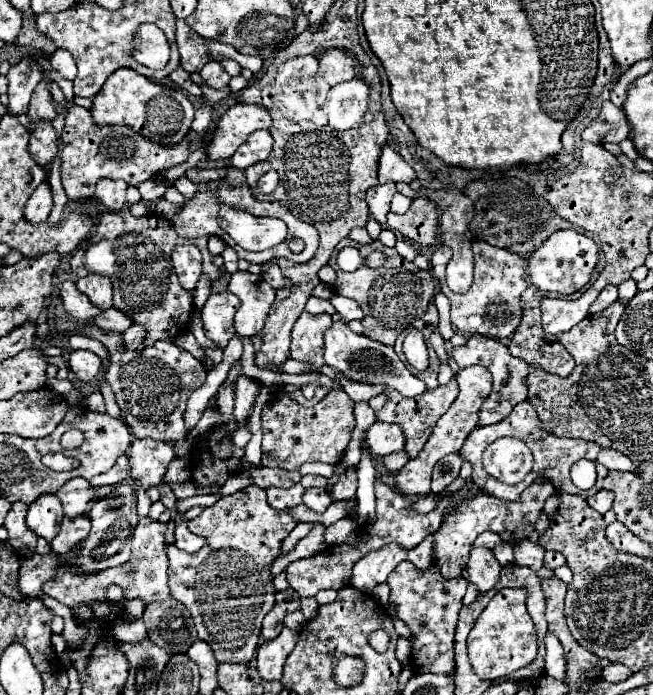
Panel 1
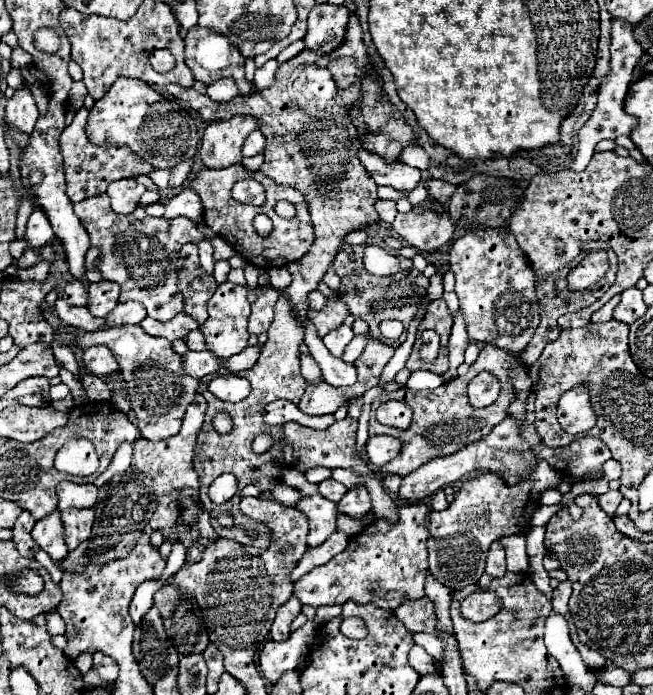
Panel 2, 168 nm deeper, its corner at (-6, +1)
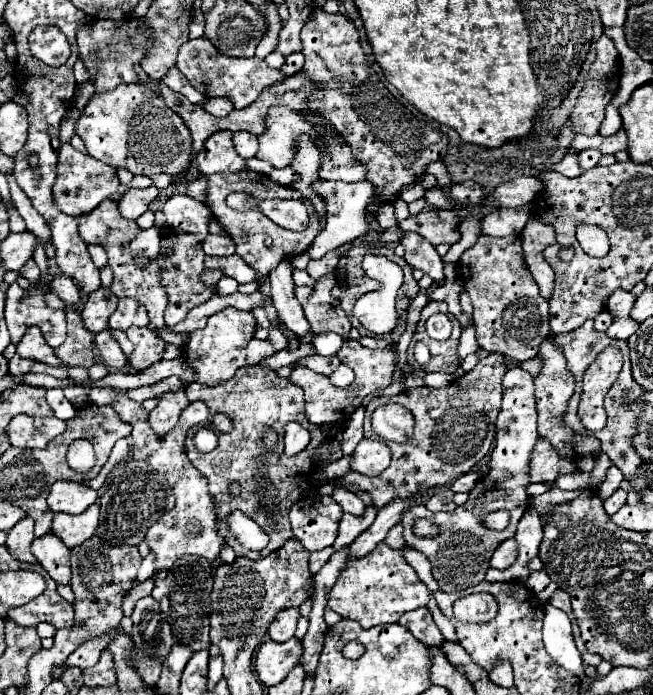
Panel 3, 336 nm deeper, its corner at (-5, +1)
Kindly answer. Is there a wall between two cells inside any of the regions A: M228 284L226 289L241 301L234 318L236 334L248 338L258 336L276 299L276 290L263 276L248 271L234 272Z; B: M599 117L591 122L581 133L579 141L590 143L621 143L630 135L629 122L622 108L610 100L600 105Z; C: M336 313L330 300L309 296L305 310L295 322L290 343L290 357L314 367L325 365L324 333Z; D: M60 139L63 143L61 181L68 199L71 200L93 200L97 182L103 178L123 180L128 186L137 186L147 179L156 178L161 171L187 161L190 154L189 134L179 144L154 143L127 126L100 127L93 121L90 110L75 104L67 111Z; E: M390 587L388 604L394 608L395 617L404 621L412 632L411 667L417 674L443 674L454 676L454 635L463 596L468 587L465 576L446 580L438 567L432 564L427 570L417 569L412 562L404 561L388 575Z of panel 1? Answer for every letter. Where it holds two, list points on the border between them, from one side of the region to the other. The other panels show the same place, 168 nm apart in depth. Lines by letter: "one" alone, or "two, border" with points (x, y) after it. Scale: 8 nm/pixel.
A: one
B: one
C: two, border (305, 310), (314, 314), (327, 313), (330, 316)
D: one
E: one

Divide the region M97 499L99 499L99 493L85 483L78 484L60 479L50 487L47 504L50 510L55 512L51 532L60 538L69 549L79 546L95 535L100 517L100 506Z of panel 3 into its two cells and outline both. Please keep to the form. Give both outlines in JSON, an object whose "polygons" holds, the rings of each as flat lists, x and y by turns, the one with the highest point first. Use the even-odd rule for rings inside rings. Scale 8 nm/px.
{"polygons":[[[60,479,50,487,47,504,52,512,75,515,82,514,83,510,97,503,97,499,99,493,85,483]],[[99,503,92,504,82,514,55,513,51,532,71,549,95,535,99,527,99,517]]]}

